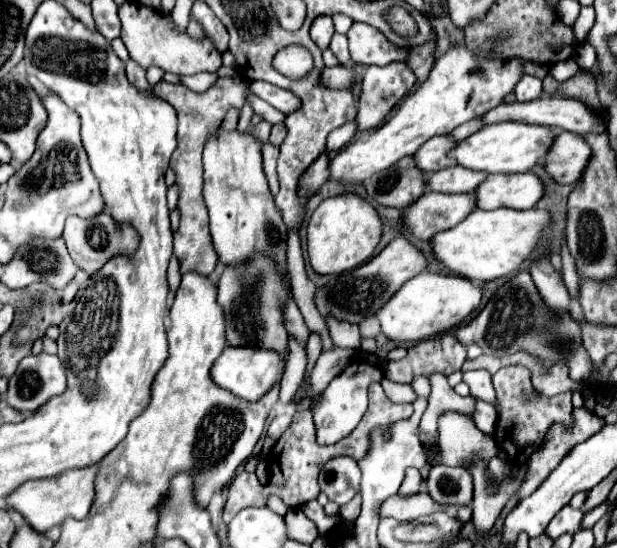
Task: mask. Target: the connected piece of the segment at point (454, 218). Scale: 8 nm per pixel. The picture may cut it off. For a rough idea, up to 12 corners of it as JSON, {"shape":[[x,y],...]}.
{"shape":[[426,191],[404,219],[418,239],[462,223],[474,193]]}

